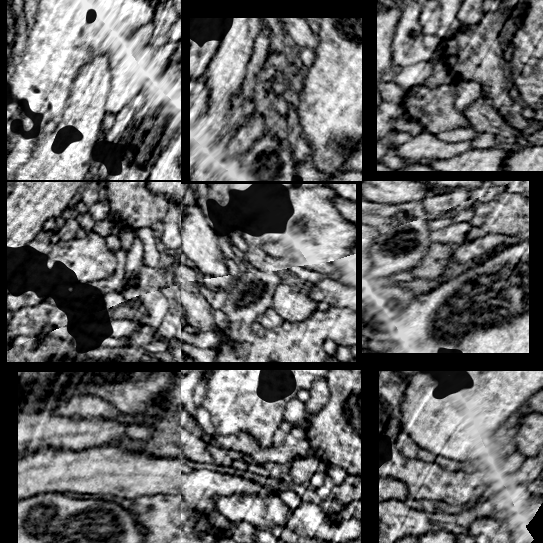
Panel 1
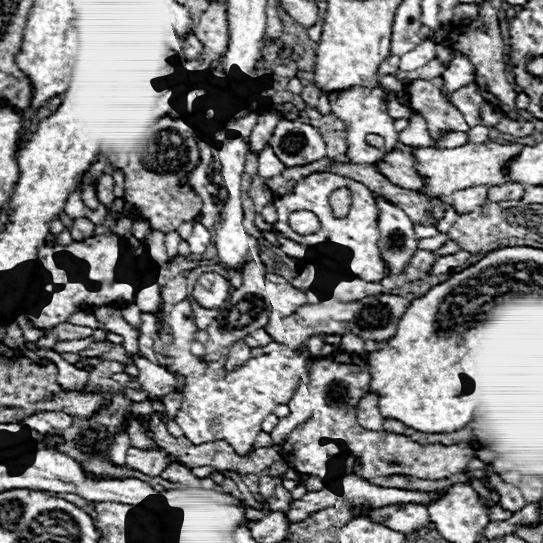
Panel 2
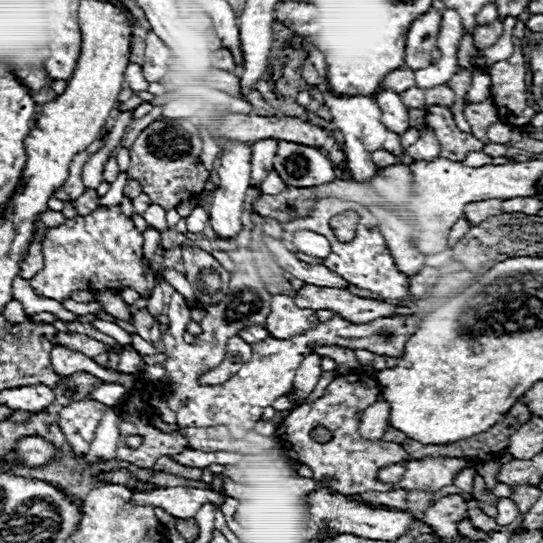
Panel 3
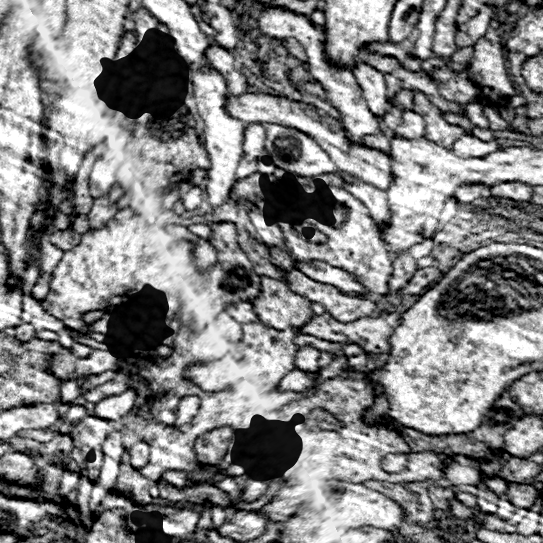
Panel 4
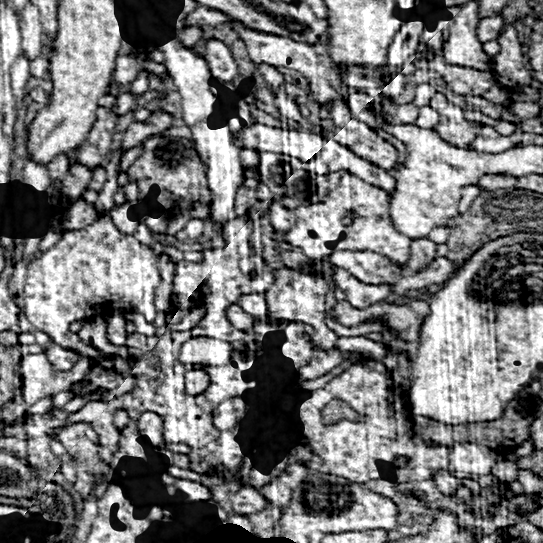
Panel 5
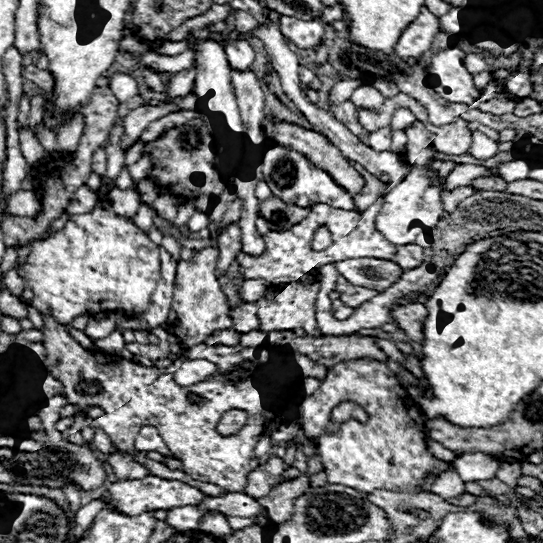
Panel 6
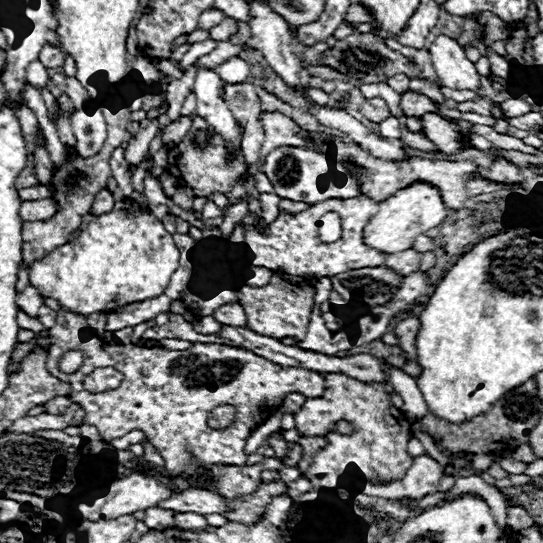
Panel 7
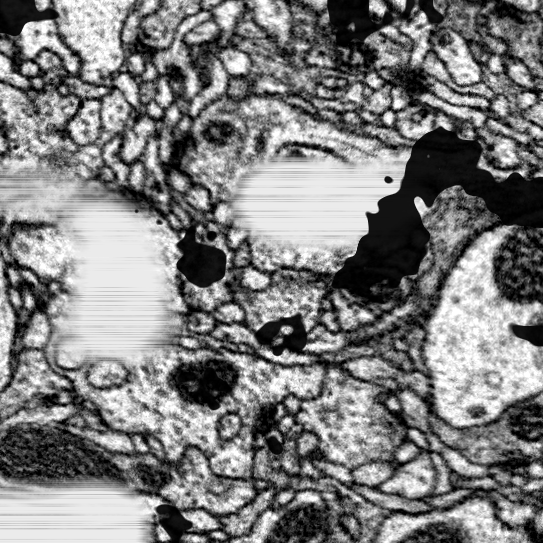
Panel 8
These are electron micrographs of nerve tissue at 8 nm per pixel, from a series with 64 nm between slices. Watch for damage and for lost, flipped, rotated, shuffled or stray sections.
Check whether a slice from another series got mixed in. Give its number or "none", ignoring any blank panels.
none

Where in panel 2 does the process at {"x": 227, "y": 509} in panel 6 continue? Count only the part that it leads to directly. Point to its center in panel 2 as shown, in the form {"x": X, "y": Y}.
{"x": 272, "y": 530}

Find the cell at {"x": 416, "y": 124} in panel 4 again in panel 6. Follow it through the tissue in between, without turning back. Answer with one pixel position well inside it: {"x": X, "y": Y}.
{"x": 399, "y": 143}

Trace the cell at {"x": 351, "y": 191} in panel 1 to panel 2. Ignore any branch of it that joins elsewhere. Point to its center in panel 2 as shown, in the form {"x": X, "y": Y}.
{"x": 362, "y": 109}

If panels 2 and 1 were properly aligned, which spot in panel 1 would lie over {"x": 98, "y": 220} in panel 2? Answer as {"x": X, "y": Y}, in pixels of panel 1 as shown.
{"x": 87, "y": 218}

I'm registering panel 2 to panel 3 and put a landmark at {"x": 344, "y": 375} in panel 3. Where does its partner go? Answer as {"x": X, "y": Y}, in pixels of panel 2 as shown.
{"x": 337, "y": 358}

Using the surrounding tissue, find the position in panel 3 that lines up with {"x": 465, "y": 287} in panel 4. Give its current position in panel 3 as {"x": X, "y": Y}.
{"x": 490, "y": 295}

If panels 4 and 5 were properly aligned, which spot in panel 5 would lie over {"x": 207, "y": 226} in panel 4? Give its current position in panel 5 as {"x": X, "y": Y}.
{"x": 205, "y": 258}

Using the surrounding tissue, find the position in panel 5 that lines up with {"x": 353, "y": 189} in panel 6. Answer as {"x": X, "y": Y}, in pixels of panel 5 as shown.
{"x": 381, "y": 159}

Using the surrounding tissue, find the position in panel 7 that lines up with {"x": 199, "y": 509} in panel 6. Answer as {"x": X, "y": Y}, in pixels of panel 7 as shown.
{"x": 182, "y": 507}

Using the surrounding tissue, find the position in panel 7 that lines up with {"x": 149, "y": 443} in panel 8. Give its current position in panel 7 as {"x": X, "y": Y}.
{"x": 139, "y": 436}

